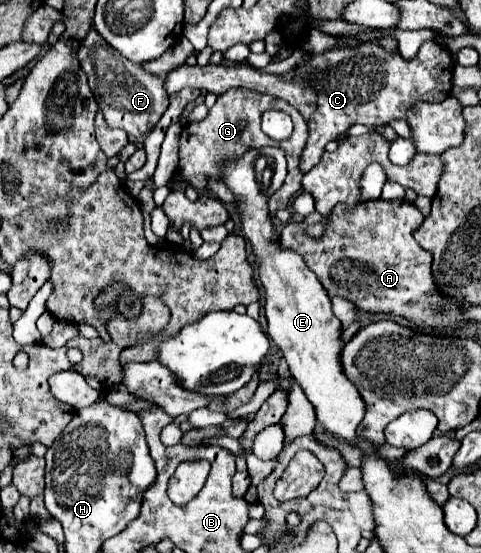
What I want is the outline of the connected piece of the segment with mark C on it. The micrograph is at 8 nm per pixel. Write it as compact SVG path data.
M428 41L420 47L414 59L404 59L400 53L388 53L380 45L364 43L356 47L332 47L324 53L312 53L304 65L294 67L284 75L270 75L242 65L180 65L166 75L168 95L178 93L182 87L208 89L210 93L226 93L232 87L242 87L272 97L284 99L296 107L308 121L308 141L300 155L300 173L308 173L322 157L324 145L338 139L354 123L388 125L392 119L406 119L406 111L416 101L440 103L452 91L454 59L446 47Z

